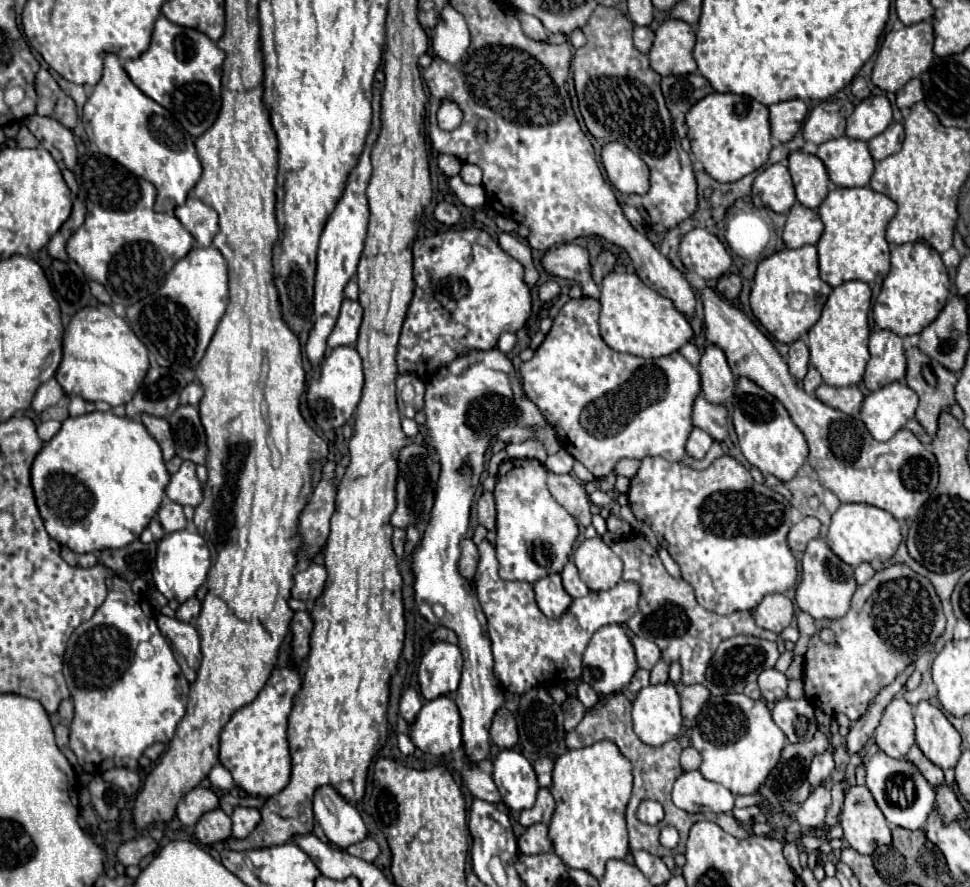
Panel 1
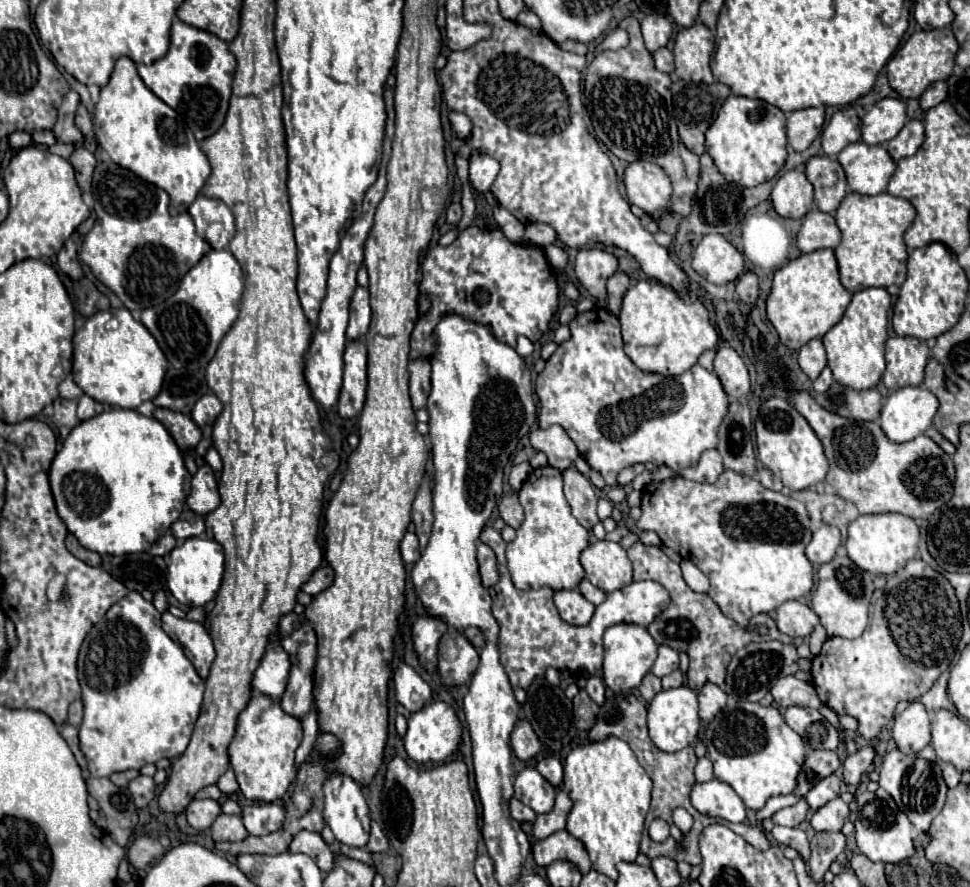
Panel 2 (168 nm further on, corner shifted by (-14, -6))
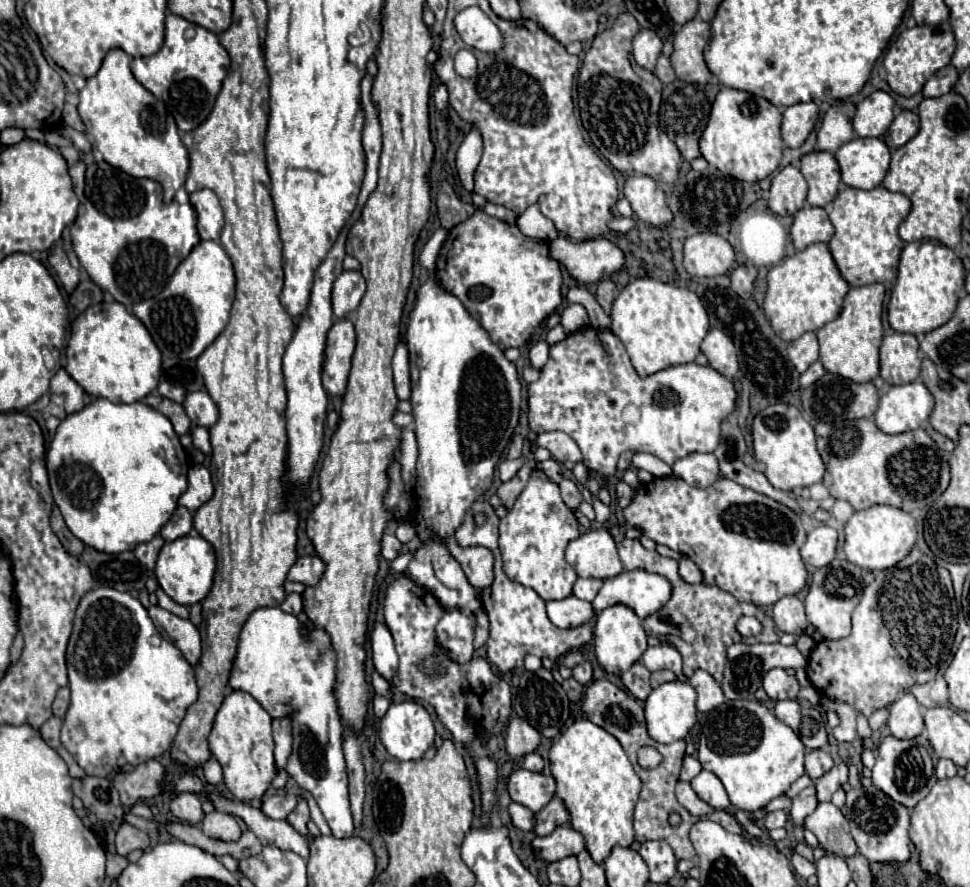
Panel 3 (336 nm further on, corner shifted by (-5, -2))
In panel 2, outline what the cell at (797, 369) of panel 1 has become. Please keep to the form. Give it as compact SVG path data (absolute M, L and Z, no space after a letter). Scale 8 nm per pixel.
M812 339L798 351L798 365L812 381L820 375L820 371L826 367L826 351L820 339Z

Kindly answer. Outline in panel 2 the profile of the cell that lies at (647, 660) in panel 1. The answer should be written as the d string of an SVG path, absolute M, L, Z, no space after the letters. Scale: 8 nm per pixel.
M660 645L658 647L658 659L652 665L652 673L656 677L664 677L676 669L678 669L678 653L666 645Z

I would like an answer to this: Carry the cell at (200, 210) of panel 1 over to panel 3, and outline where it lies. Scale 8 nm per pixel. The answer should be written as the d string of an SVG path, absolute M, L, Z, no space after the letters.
M201 189L189 195L191 205L195 207L197 213L197 229L199 229L199 237L203 241L211 239L217 241L223 225L225 225L225 217L223 217L223 209L219 205L219 199L213 191L209 189Z

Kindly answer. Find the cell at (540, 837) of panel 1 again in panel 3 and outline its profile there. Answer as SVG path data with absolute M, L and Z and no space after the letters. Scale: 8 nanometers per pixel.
M561 825L551 835L535 837L531 841L531 849L535 857L551 863L551 861L565 859L569 855L579 855L585 849L585 839L575 829Z

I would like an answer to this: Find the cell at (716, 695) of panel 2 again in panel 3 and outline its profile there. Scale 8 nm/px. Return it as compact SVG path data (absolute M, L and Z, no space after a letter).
M697 669L693 673L693 677L689 679L691 687L697 691L697 711L711 711L715 707L719 707L725 701L725 695L719 687L719 683L703 669Z

